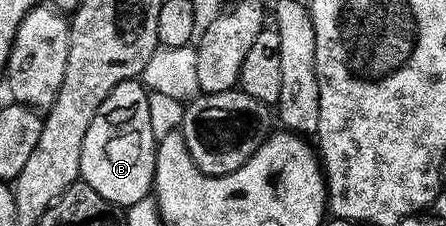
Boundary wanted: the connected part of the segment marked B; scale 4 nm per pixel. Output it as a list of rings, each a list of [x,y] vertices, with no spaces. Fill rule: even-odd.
[[[138,79],[113,86],[109,98],[101,102],[93,122],[89,122],[85,142],[81,142],[81,179],[116,206],[130,206],[148,199],[155,182],[157,141],[149,122],[148,93]]]

